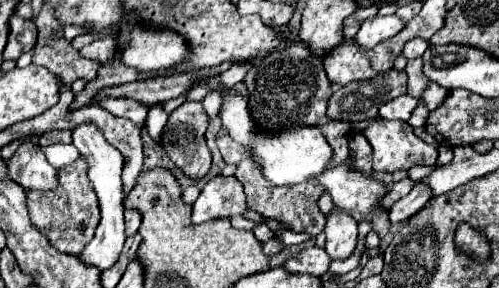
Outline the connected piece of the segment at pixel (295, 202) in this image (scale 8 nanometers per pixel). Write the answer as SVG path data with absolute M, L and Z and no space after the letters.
M220 128L220 132L216 134L216 144L218 144L218 150L220 150L224 162L236 166L234 176L244 184L248 206L252 210L256 210L264 218L274 218L274 220L280 220L280 222L288 222L294 232L306 232L310 236L318 236L322 232L322 228L326 224L326 218L318 208L318 198L322 196L324 188L316 180L310 178L304 184L274 186L264 178L260 166L252 158L252 152L248 148L244 148L244 146L236 146L236 142L228 136L228 132L224 128Z

